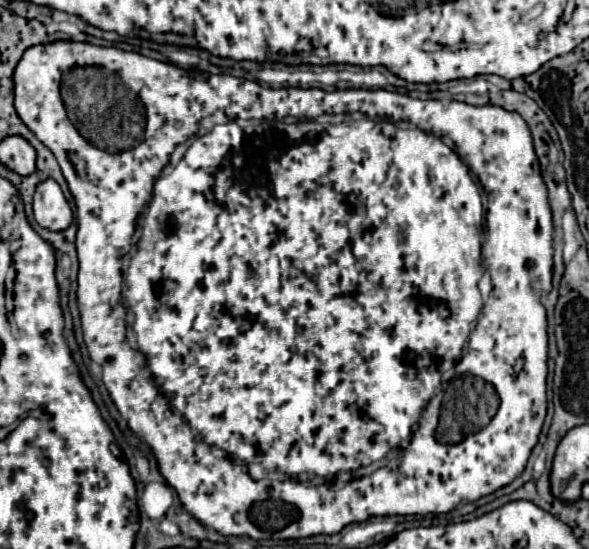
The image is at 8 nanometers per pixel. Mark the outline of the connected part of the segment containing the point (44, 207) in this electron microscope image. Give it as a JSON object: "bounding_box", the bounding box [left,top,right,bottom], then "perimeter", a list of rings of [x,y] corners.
{"bounding_box":[33,179,73,231],"perimeter":[[[45,179],[45,183],[37,185],[33,197],[33,213],[35,221],[51,231],[63,231],[73,221],[71,207],[55,179]]]}

